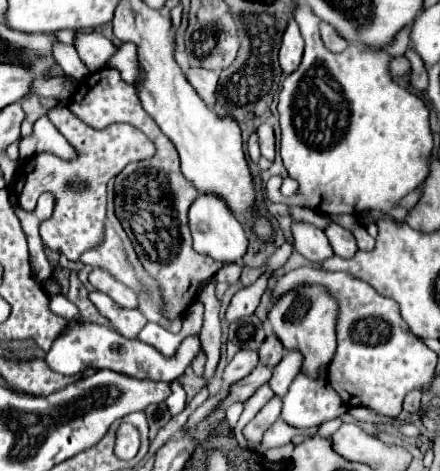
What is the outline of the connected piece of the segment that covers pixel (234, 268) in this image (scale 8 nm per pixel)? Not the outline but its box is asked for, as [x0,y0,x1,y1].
[216,262,242,284]

